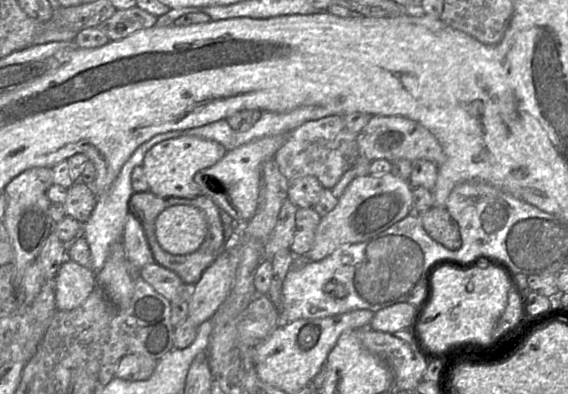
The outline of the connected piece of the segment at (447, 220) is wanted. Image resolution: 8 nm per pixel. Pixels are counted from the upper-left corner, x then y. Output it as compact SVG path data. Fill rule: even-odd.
M431 207L419 215L423 228L436 242L450 250L461 246L458 223L450 215L446 207Z

